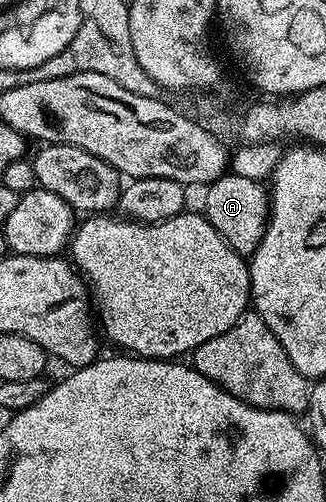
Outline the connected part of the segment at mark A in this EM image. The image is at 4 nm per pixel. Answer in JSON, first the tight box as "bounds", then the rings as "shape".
{"bounds":[201,172,271,259],"shape":[[[226,172],[216,181],[206,186],[201,212],[208,223],[245,259],[257,251],[261,239],[267,230],[267,221],[271,217],[271,198],[269,189],[262,181],[254,181],[233,172]]]}

